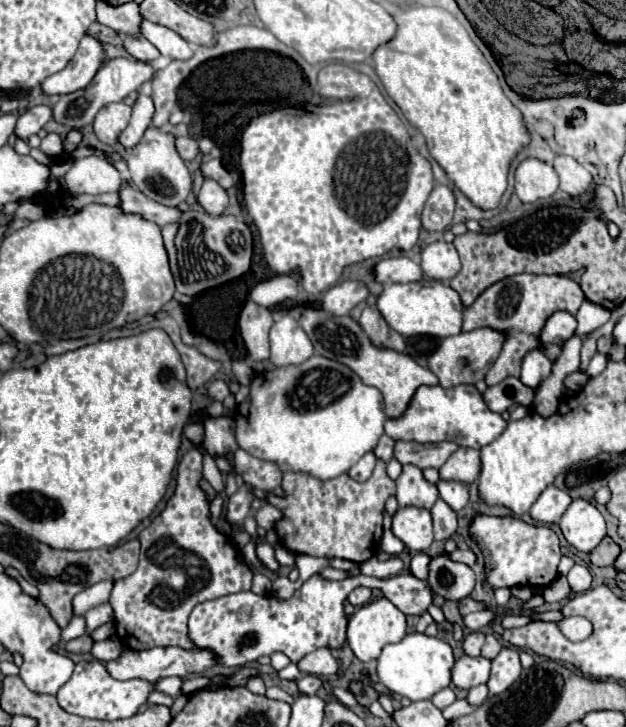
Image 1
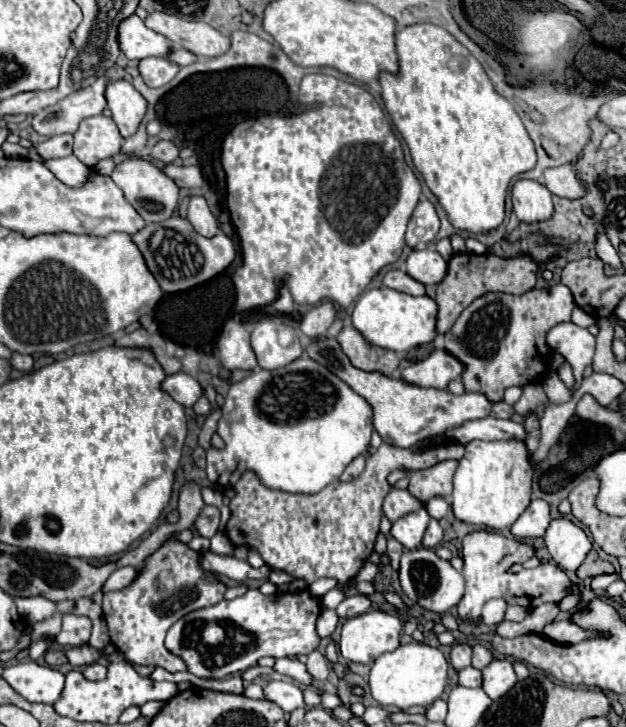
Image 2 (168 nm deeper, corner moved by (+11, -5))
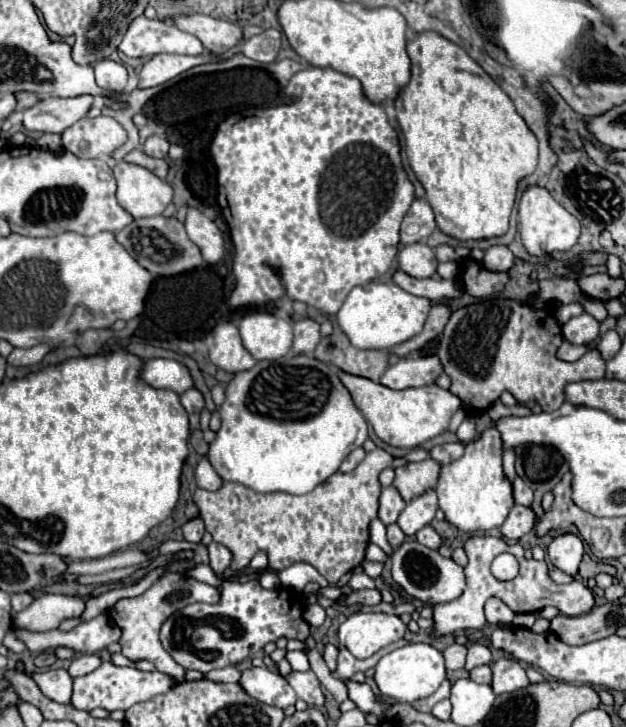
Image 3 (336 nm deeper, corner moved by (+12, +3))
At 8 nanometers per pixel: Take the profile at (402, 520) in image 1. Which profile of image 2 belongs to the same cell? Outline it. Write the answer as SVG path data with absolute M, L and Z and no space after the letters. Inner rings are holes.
M421 506L419 510L415 510L415 512L399 518L397 522L393 522L391 536L397 538L405 548L413 550L413 548L417 548L421 544L429 520L431 520L431 516L429 516L427 508Z

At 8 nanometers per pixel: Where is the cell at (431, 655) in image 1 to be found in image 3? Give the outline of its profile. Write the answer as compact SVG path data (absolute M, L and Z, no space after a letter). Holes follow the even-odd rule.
M426 642L406 644L402 648L388 652L386 656L380 658L374 672L374 680L378 684L378 690L384 694L384 698L390 698L394 702L408 702L408 704L434 694L438 686L444 682L444 678L446 678L446 668L444 668L442 652Z

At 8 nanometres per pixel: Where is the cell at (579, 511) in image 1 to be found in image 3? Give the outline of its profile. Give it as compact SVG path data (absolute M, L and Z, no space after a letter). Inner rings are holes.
M560 534L560 536L554 536L552 542L548 544L548 558L550 562L566 572L566 574L572 574L576 576L578 574L578 566L580 566L580 560L582 560L582 554L584 554L584 544L582 544L582 538L576 536L576 534Z

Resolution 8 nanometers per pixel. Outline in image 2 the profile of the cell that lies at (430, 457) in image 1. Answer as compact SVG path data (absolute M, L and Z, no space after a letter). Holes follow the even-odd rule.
M381 444L375 454L367 458L365 470L351 482L331 482L317 494L289 494L279 490L269 490L261 486L257 476L253 472L245 472L239 482L235 484L235 496L229 502L231 516L225 526L225 534L231 540L233 546L245 546L251 550L257 550L265 564L271 570L283 570L295 578L305 578L309 584L315 580L327 576L337 580L337 588L343 588L355 574L361 570L365 560L371 556L375 538L379 534L379 522L381 522L381 504L387 496L387 476L397 468L407 470L423 470L431 468L443 460L461 460L463 458L463 446L461 444L447 444L439 448L431 448L425 452L415 450L401 450L389 444Z

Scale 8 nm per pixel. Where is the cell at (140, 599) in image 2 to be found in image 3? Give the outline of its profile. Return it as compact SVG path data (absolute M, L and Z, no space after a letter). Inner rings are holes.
M166 572L156 584L152 584L144 594L136 596L136 598L122 598L118 600L112 610L110 610L110 618L112 622L116 622L116 626L120 626L122 636L120 636L120 646L122 646L122 654L130 660L150 660L154 662L158 672L170 674L176 682L184 680L184 668L174 662L174 658L162 648L160 644L160 626L164 624L166 618L170 618L176 610L192 604L192 602L208 602L208 604L216 604L220 600L220 590L198 582L192 576L186 576L182 572Z

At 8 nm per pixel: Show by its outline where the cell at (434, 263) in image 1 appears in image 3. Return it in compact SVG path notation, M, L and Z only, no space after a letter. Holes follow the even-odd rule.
M416 242L402 248L402 252L398 254L398 264L400 270L404 270L414 278L430 278L436 274L438 260L428 244Z

